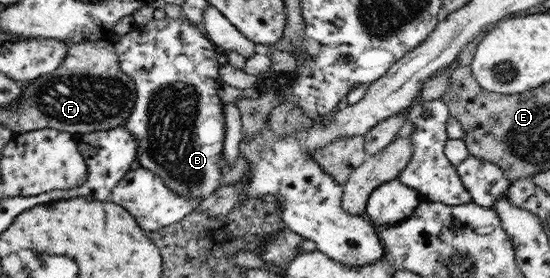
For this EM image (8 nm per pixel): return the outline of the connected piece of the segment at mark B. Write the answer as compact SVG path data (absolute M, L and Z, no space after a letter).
M151 19L140 31L132 30L131 32L120 36L117 42L113 42L114 49L118 53L118 60L121 62L121 68L134 79L137 86L138 99L135 100L134 111L131 112L130 118L124 123L124 129L130 131L131 134L137 138L137 164L138 167L149 169L151 172L158 174L162 177L162 181L174 190L176 193L184 197L195 197L200 199L200 202L207 196L213 194L217 190L217 181L221 179L221 153L223 153L223 135L225 135L225 119L223 119L223 103L221 99L217 99L219 95L219 61L217 61L217 53L215 47L209 43L209 38L205 39L203 33L193 27L193 23L185 19Z

